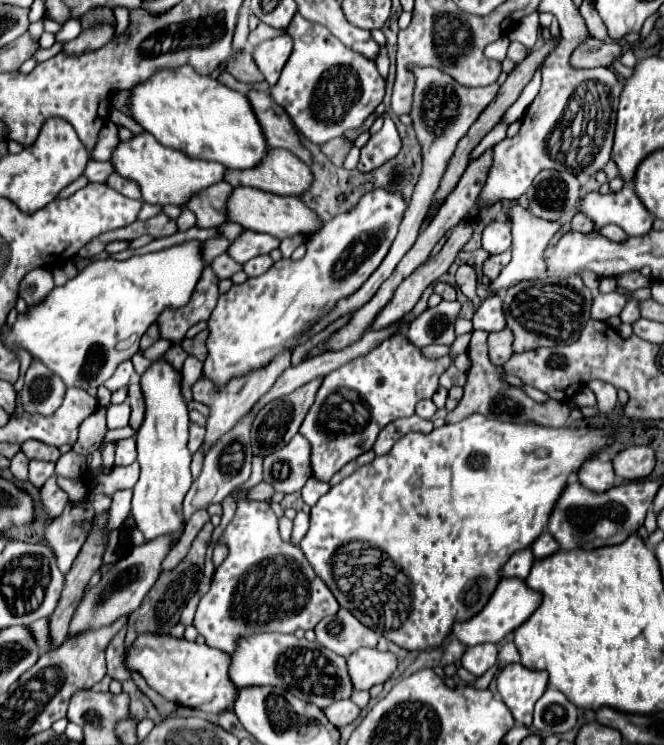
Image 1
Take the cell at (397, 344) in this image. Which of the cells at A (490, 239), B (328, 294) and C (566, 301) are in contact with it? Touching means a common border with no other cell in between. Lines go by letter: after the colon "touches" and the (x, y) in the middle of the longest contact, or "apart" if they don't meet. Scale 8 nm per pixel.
A: apart
B: apart
C: apart

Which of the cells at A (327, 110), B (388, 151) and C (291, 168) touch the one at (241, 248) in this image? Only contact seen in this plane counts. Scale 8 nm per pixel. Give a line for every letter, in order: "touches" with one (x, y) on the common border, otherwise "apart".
A: apart
B: apart
C: apart

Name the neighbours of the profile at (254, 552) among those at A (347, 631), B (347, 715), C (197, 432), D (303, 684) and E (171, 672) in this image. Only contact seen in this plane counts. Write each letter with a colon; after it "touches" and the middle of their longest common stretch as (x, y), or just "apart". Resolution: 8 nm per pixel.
A: touches (324, 617)
B: apart
C: apart
D: touches (256, 634)
E: touches (216, 648)

